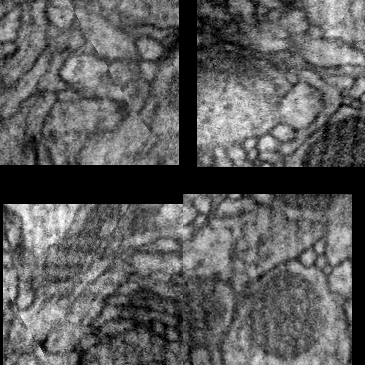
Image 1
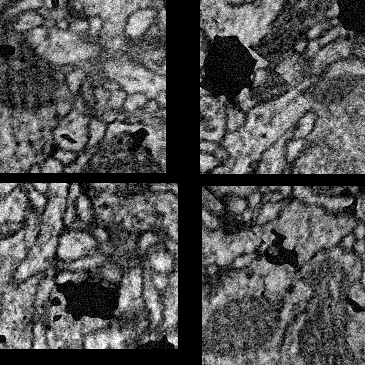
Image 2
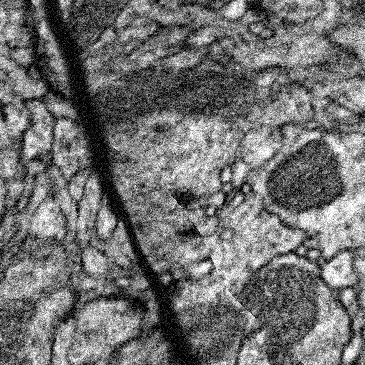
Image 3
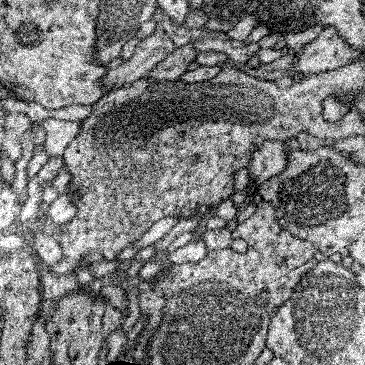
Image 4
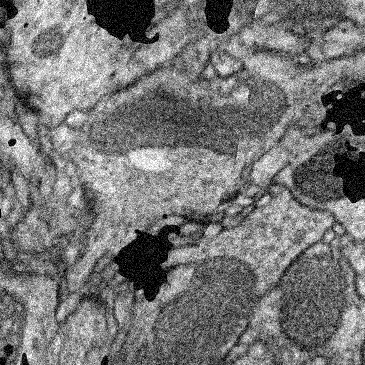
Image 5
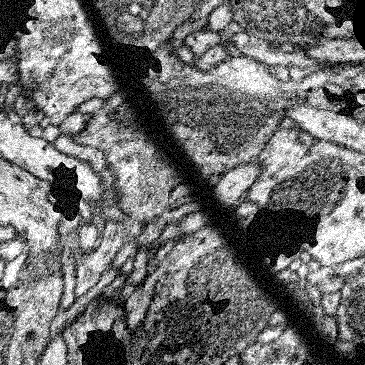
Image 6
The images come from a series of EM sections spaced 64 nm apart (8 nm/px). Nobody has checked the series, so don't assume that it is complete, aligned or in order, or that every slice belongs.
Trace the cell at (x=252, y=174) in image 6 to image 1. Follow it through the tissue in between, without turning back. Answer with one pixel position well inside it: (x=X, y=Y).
(x=300, y=109)

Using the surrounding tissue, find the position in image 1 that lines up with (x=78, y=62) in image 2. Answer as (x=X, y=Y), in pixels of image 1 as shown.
(x=297, y=49)

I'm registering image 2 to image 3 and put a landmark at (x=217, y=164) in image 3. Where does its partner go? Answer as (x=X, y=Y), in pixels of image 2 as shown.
(x=26, y=161)

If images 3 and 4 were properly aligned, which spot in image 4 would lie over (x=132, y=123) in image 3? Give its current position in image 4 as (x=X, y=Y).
(x=157, y=131)

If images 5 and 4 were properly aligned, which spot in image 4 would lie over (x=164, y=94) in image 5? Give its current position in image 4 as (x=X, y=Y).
(x=153, y=89)

